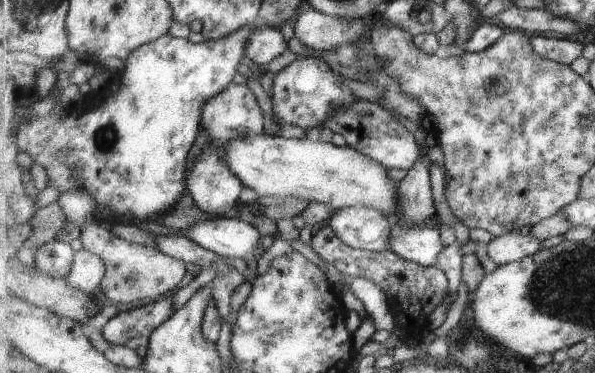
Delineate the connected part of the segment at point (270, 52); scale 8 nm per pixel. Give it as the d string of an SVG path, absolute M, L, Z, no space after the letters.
M266 28L258 36L254 36L254 40L248 48L248 58L259 65L266 66L290 49L289 46L289 41L284 38L282 30Z

